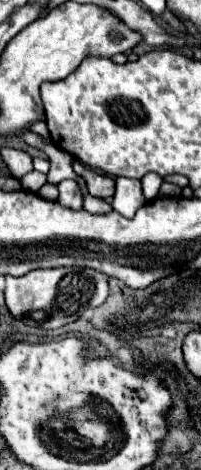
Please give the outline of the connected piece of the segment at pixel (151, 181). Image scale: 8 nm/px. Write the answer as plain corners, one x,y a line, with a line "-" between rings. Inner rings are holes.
147,174
147,176
143,176
141,184
143,184
143,194
145,194
147,200
153,200
153,198
159,194
161,182
163,182
163,178
157,176
157,174

